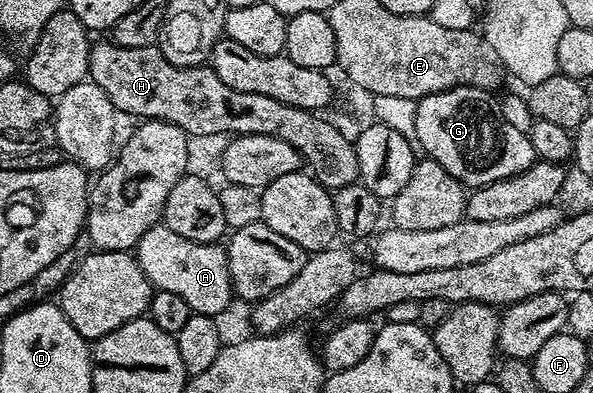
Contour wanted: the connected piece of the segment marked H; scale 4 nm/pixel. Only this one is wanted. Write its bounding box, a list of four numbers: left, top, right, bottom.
[87,38,359,190]

